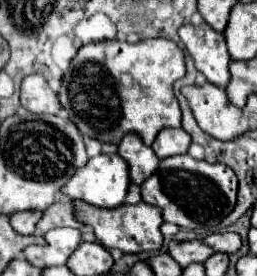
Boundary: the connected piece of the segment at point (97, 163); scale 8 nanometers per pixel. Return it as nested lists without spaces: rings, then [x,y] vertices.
[[[97,155],[97,157],[91,157],[85,167],[75,171],[71,181],[61,189],[61,193],[69,195],[71,199],[87,201],[95,207],[113,209],[113,207],[119,207],[125,203],[127,193],[129,193],[129,185],[131,185],[129,165],[121,155]]]

